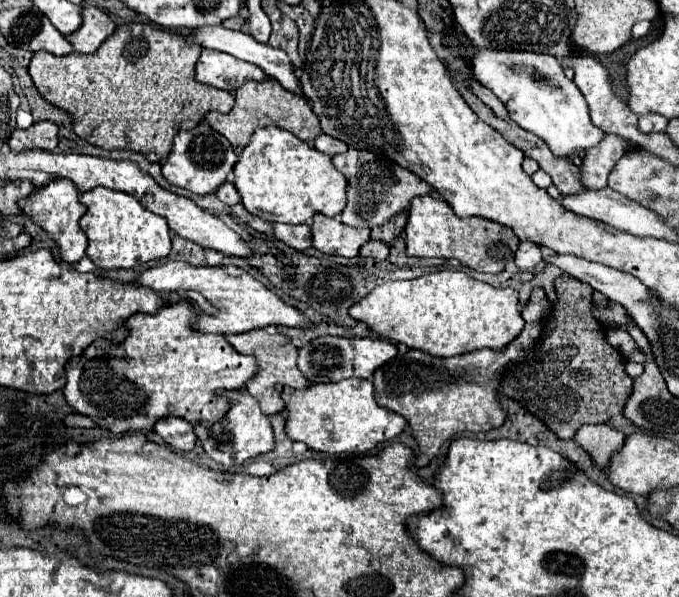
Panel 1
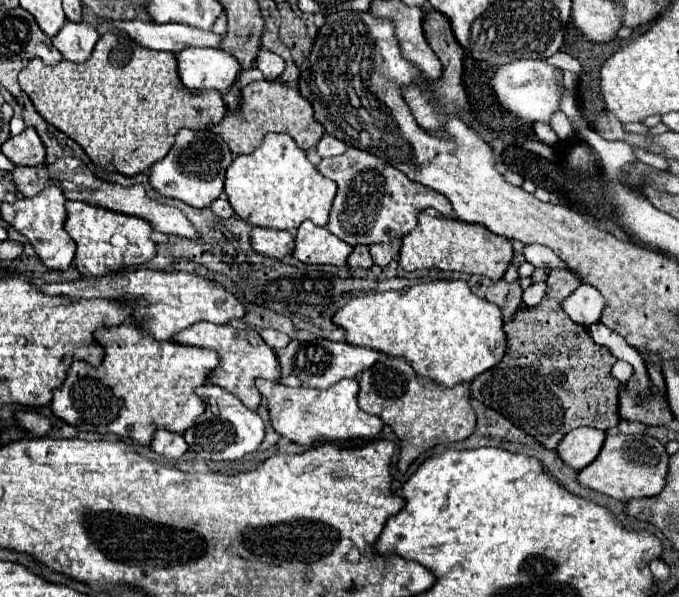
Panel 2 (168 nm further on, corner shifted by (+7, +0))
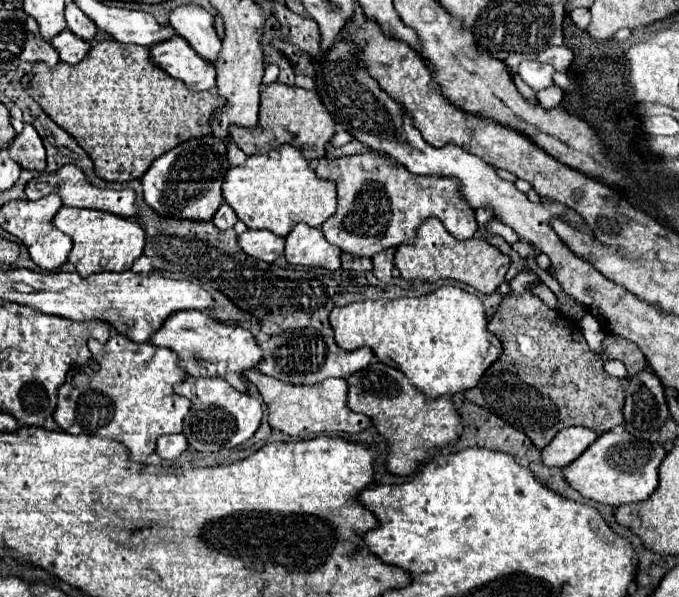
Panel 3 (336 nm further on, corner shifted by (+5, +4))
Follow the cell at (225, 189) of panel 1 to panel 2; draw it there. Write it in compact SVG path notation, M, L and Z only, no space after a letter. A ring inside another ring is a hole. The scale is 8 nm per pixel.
M222 195L222 197L218 197L216 201L212 201L212 211L218 215L218 217L232 217L234 215L234 211L232 211L232 205L230 205L230 201Z

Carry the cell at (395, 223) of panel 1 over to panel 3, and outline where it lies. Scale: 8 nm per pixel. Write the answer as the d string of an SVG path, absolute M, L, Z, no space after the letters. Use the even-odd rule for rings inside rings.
M386 249L384 253L378 253L376 257L372 257L372 261L374 261L374 275L384 285L388 285L390 279L394 277L394 253L396 253L396 249Z

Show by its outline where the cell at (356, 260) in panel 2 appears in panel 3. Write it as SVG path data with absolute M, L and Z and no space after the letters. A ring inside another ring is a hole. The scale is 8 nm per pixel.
M348 253L342 255L342 269L346 271L370 271L372 269L372 261L368 257L348 257Z

